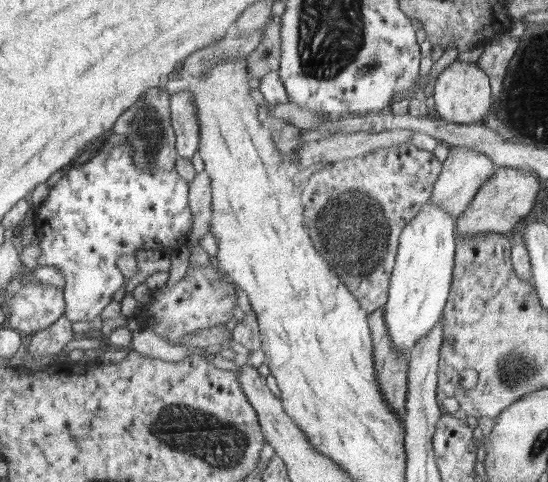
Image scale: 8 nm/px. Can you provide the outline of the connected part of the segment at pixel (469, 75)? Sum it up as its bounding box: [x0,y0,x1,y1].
[433,59,493,124]

